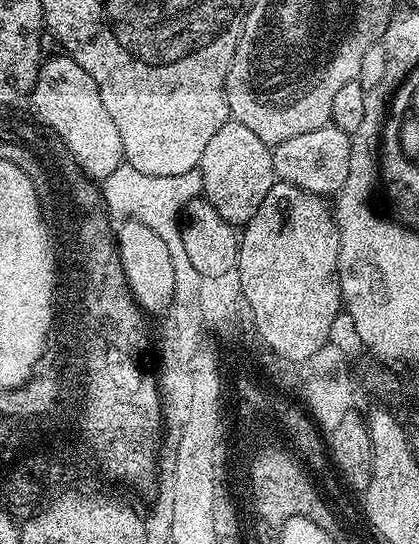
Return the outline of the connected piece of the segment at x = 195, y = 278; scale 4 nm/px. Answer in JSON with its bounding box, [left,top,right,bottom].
[107,164,203,325]

